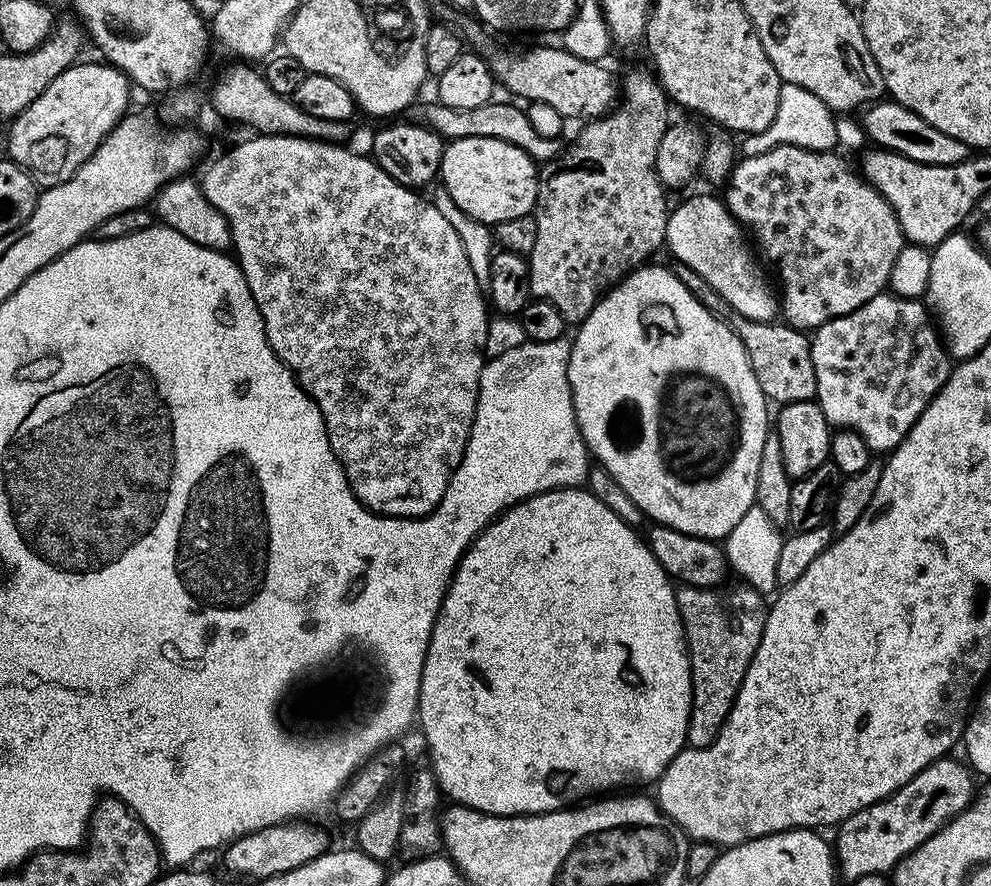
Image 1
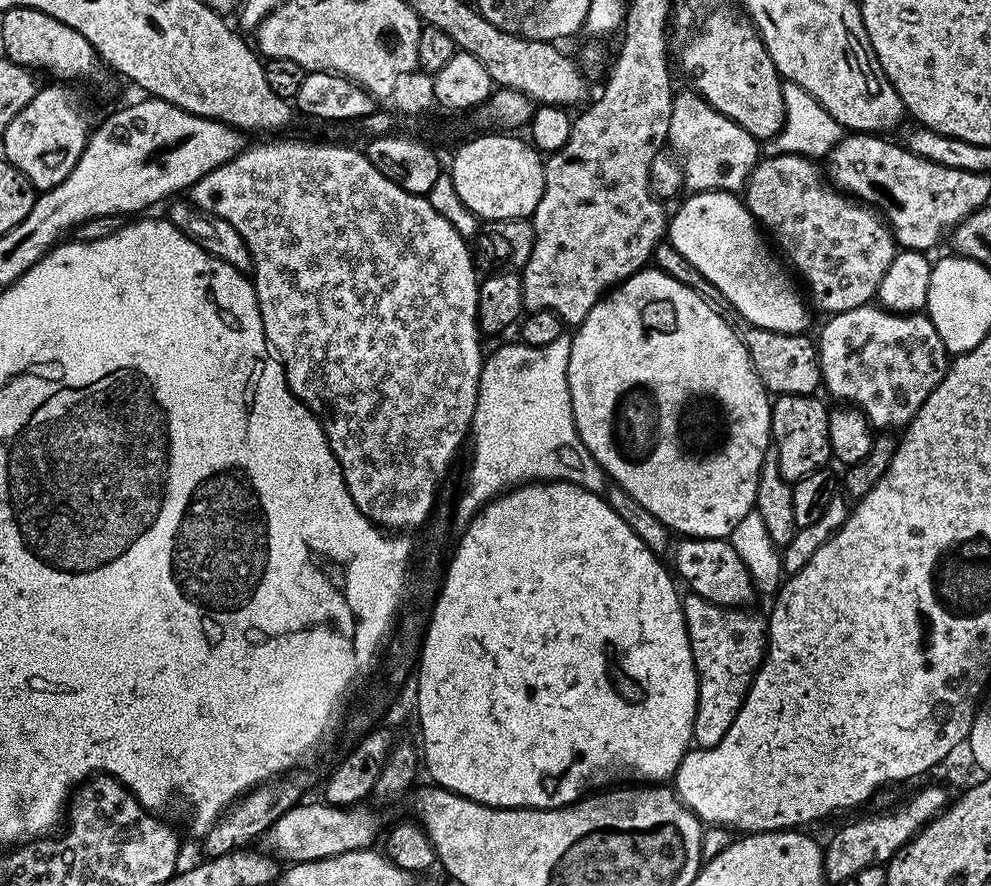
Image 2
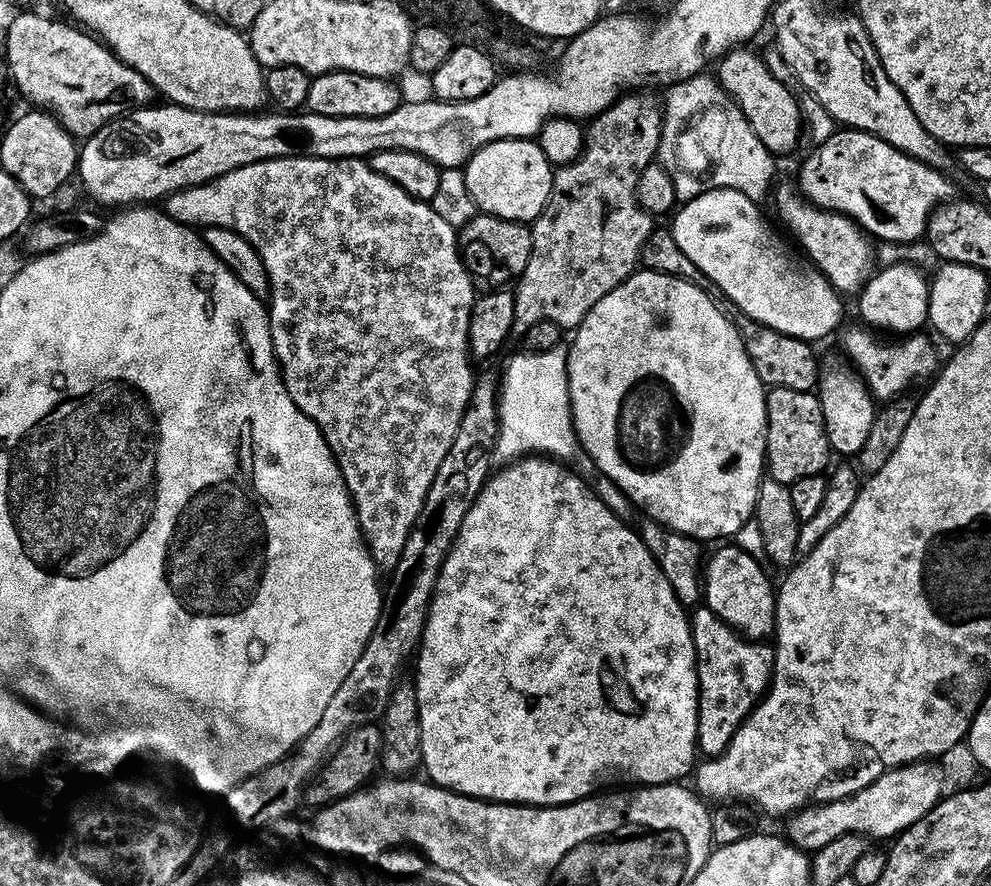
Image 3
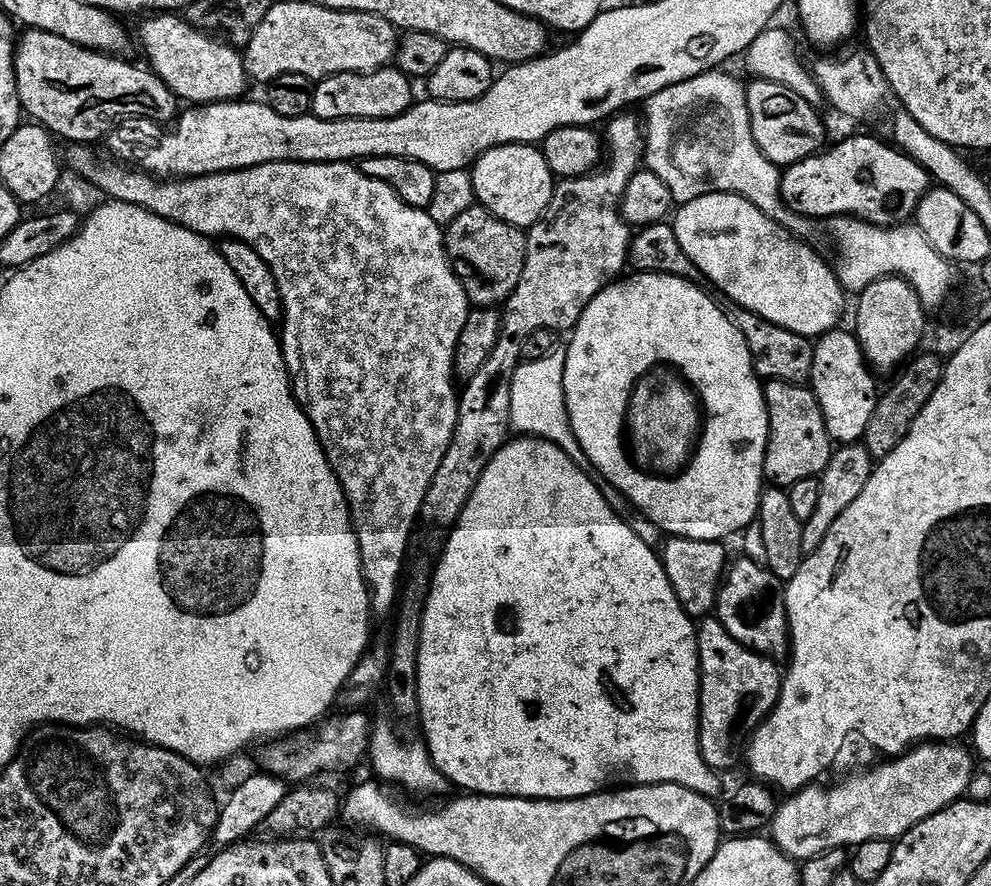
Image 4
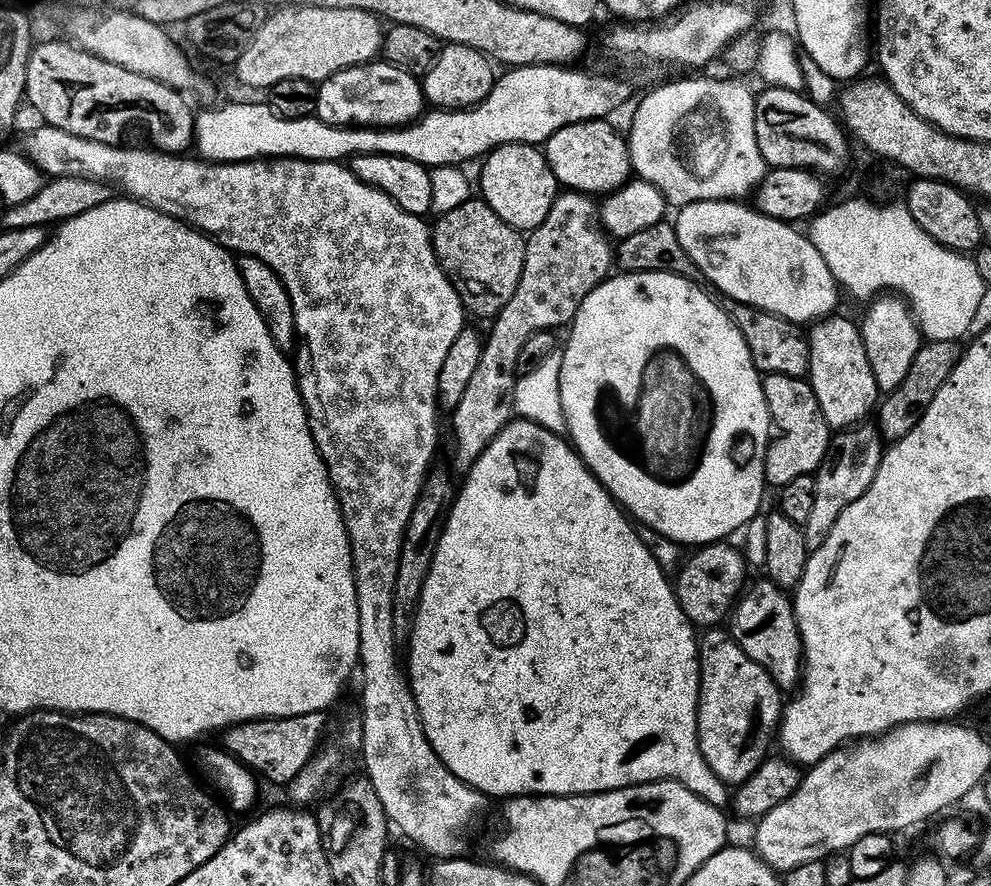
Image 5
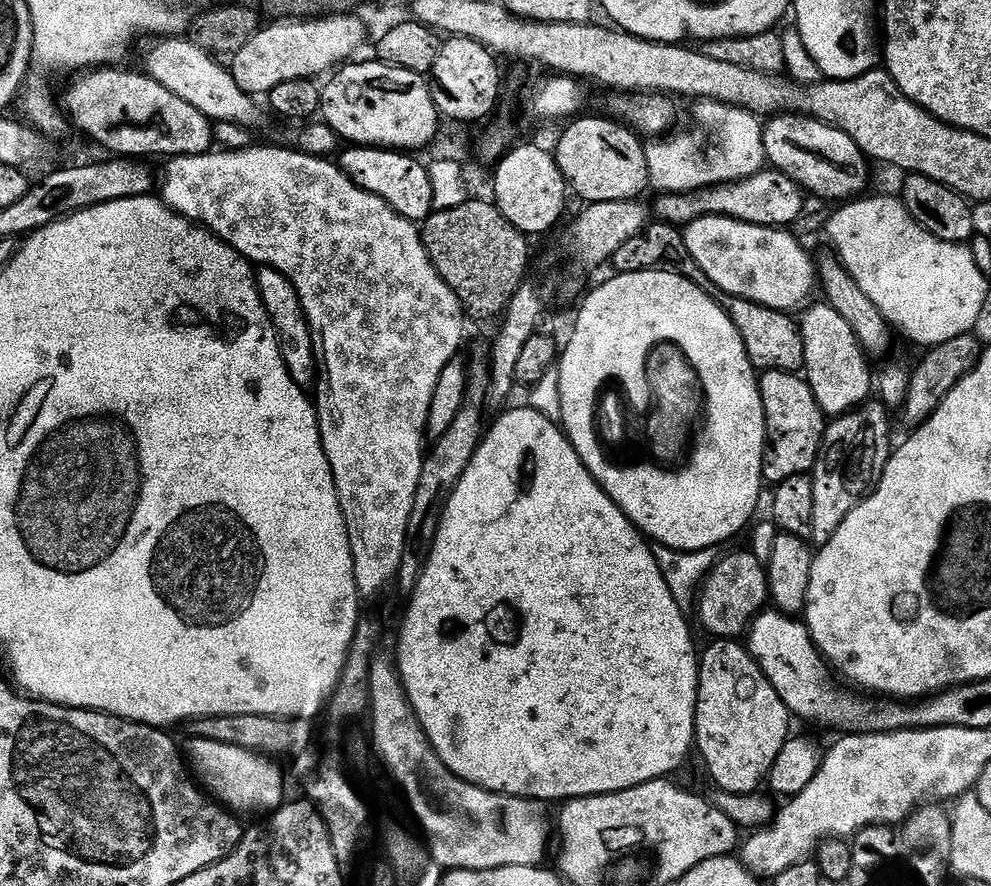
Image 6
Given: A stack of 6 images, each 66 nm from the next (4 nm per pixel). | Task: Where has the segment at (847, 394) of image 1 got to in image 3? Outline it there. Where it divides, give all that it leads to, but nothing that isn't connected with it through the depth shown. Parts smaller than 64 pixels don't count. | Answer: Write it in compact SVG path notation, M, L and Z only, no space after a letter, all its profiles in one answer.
M859 326L860 328L848 328L841 338L840 344L844 347L847 363L859 373L860 379L863 380L865 386L869 389L872 396L877 401L887 402L903 397L907 388L915 386L919 380L927 381L929 378L935 377L938 371L938 360L936 364L936 344L928 336L923 336L923 331L917 331L911 335L901 335L899 338L885 338L879 331L873 330L868 326Z

